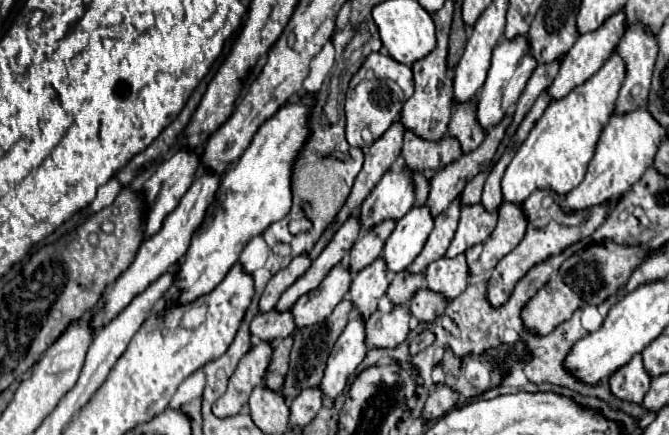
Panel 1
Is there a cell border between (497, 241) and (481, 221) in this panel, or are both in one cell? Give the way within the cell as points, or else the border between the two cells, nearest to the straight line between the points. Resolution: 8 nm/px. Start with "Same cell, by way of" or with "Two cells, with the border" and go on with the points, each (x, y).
Two cells, with the border (465, 254), (473, 245), (482, 243), (493, 233), (497, 226), (498, 211)

